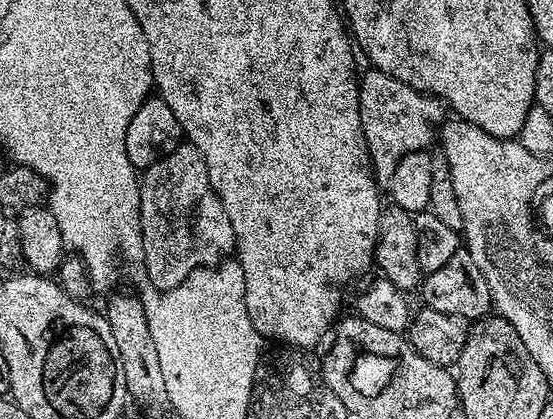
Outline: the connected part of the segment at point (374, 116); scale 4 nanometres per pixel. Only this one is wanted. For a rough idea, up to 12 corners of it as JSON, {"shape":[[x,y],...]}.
{"shape":[[376,69],[360,76],[360,125],[385,185],[426,150],[443,103]]}

